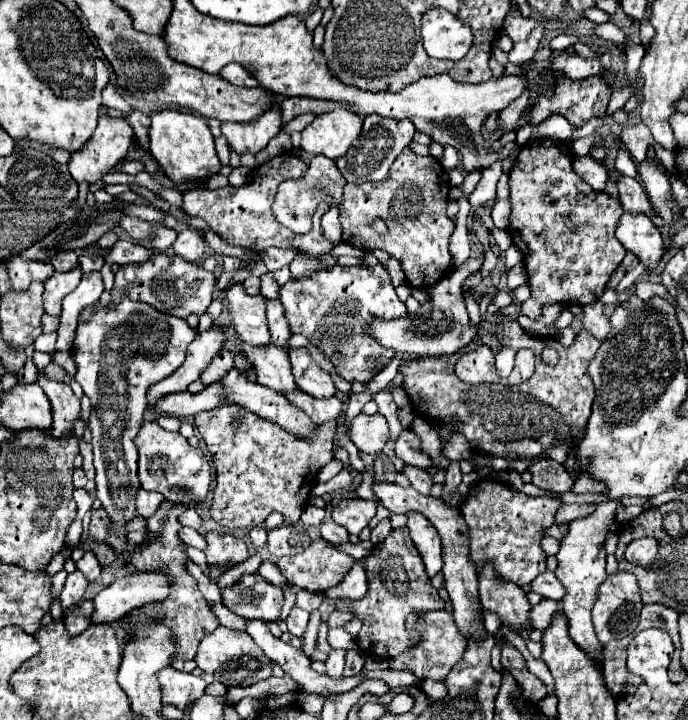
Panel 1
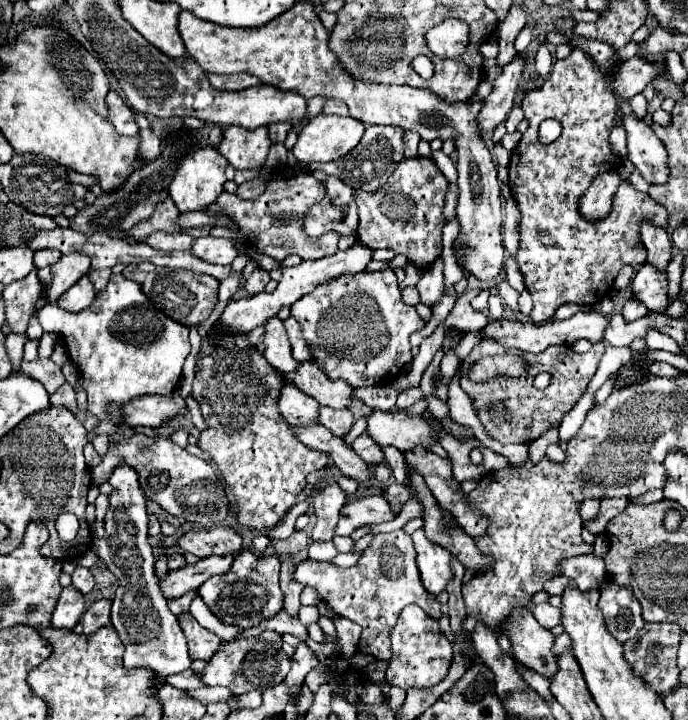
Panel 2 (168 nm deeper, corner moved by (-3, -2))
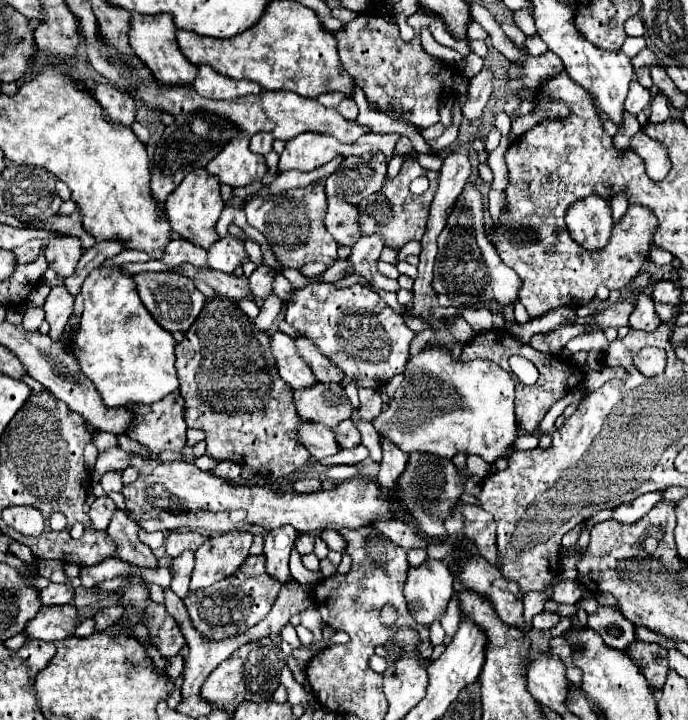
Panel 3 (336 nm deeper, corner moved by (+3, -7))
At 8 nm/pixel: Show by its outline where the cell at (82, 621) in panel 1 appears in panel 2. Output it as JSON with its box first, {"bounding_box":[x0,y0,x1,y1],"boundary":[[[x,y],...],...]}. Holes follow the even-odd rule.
{"bounding_box":[84,599,112,635],"boundary":[[[100,599],[100,601],[94,601],[86,609],[86,613],[84,613],[84,635],[90,635],[90,633],[94,633],[100,627],[110,623],[110,605],[112,605],[112,601]]]}

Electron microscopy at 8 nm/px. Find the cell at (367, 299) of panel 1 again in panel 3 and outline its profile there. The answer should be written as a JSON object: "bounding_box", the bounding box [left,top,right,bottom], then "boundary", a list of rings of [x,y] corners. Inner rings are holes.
{"bounding_box":[286,284,416,388],"boundary":[[[310,284],[302,290],[296,290],[286,310],[286,322],[292,324],[306,338],[310,338],[322,350],[322,354],[326,354],[336,366],[344,370],[346,384],[352,378],[356,378],[358,386],[364,386],[364,388],[380,388],[392,376],[404,372],[404,366],[410,354],[410,342],[416,336],[416,332],[412,332],[406,326],[404,318],[396,310],[388,308],[386,302],[376,292],[360,284],[354,284],[344,290],[338,290],[334,284]]]}

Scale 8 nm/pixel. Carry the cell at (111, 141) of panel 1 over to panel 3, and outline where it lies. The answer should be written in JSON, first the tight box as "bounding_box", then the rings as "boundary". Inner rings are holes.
{"bounding_box":[94,84,136,126],"boundary":[[[98,84],[94,90],[96,100],[106,110],[112,124],[132,126],[136,120],[136,102],[128,92],[122,92],[120,88],[114,88],[112,84]]]}

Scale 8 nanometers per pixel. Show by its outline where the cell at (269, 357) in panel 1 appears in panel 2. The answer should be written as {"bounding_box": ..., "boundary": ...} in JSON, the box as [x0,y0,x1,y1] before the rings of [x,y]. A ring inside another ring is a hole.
{"bounding_box":[278,377,320,427],"boundary":[[[284,377],[278,409],[292,427],[318,423],[318,407],[320,405],[316,403],[316,399],[312,399],[310,395],[304,395],[300,389],[296,389],[296,385],[288,377]]]}

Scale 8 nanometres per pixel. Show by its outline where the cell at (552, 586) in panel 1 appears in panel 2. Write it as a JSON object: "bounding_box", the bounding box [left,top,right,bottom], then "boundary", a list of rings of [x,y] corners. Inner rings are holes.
{"bounding_box":[544,577,572,595],"boundary":[[[552,577],[548,579],[548,583],[544,583],[544,591],[548,595],[562,595],[566,591],[566,587],[572,585],[572,579],[568,577]]]}

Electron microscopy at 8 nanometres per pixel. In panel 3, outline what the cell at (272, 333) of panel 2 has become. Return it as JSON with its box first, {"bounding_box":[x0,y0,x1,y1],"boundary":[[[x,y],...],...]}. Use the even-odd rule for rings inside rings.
{"bounding_box":[272,332,318,390],"boundary":[[[274,332],[272,334],[272,354],[276,356],[276,366],[278,366],[282,380],[286,380],[294,390],[312,388],[314,384],[318,384],[316,376],[312,376],[314,372],[298,356],[294,338],[290,338],[282,332]]]}

